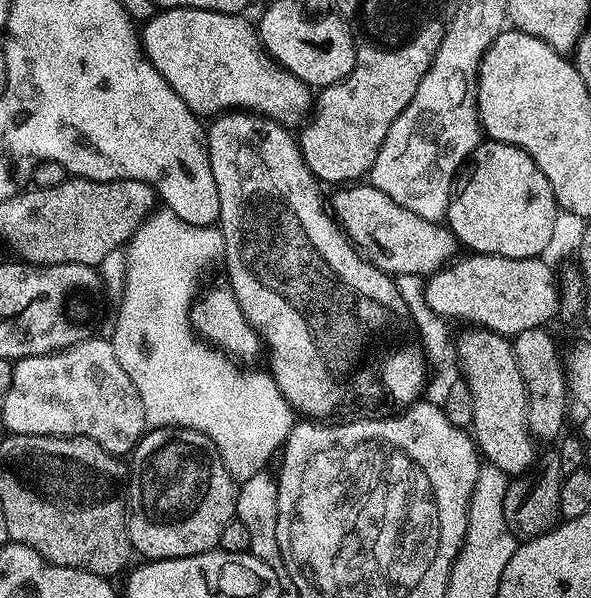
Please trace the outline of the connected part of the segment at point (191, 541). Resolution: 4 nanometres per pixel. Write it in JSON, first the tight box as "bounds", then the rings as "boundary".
{"bounds":[127,426,237,560],"boundary":[[[184,426],[148,429],[129,455],[127,535],[132,551],[136,555],[144,554],[144,559],[154,560],[197,556],[216,549],[225,524],[235,517],[236,489],[237,483],[225,468],[222,456],[204,434],[186,430]]]}

